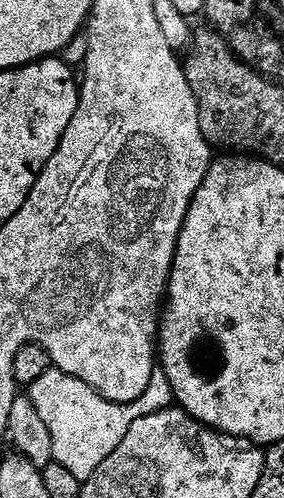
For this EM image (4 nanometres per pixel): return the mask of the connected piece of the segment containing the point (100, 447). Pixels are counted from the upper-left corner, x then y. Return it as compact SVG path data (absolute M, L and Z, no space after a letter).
M54 367L45 371L37 383L29 386L29 396L45 427L49 427L49 435L53 438L54 461L73 471L73 475L77 475L82 482L89 480L93 471L97 471L97 467L101 467L101 463L105 463L105 459L109 459L109 455L121 447L121 439L129 435L129 427L133 427L137 419L170 409L173 405L171 384L161 367L153 371L145 395L133 403L113 403L93 391L93 387L81 383L81 379Z

